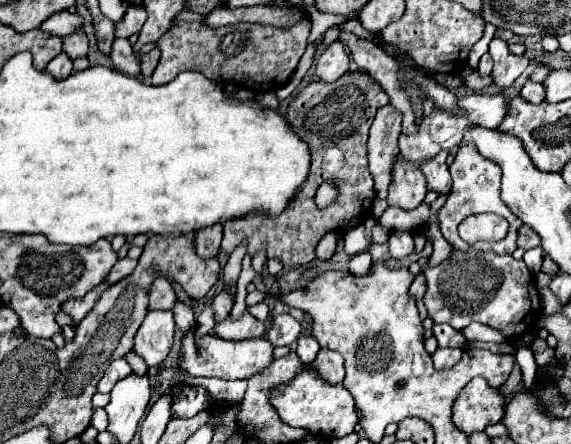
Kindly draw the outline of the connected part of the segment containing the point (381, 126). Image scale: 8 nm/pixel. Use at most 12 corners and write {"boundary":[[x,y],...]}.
{"boundary":[[388,103],[370,127],[368,163],[378,199],[386,199],[402,129]]}

